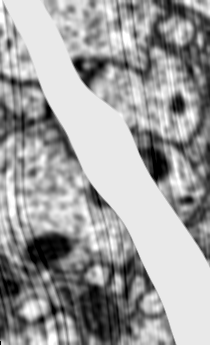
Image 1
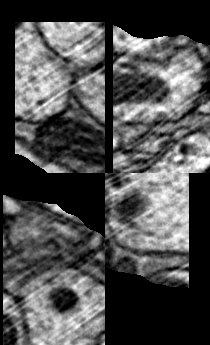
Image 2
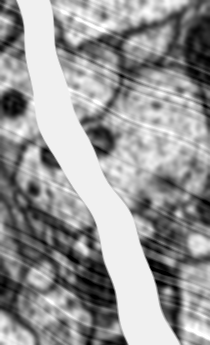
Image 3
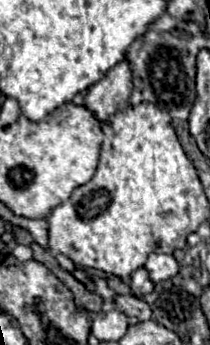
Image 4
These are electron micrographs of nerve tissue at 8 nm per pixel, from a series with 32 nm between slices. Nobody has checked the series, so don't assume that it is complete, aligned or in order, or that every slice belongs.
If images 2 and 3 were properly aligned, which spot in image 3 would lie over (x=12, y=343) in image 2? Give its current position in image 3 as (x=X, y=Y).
(x=101, y=130)

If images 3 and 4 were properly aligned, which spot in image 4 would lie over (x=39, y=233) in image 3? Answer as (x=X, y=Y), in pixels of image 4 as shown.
(x=92, y=288)

